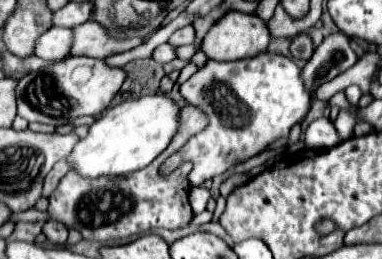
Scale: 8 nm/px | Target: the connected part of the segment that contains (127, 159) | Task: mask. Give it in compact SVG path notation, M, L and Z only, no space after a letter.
M159 91L139 99L129 99L99 115L95 125L89 129L89 135L75 145L69 161L73 163L73 169L85 177L133 173L147 167L167 149L179 125L181 107L167 93Z

